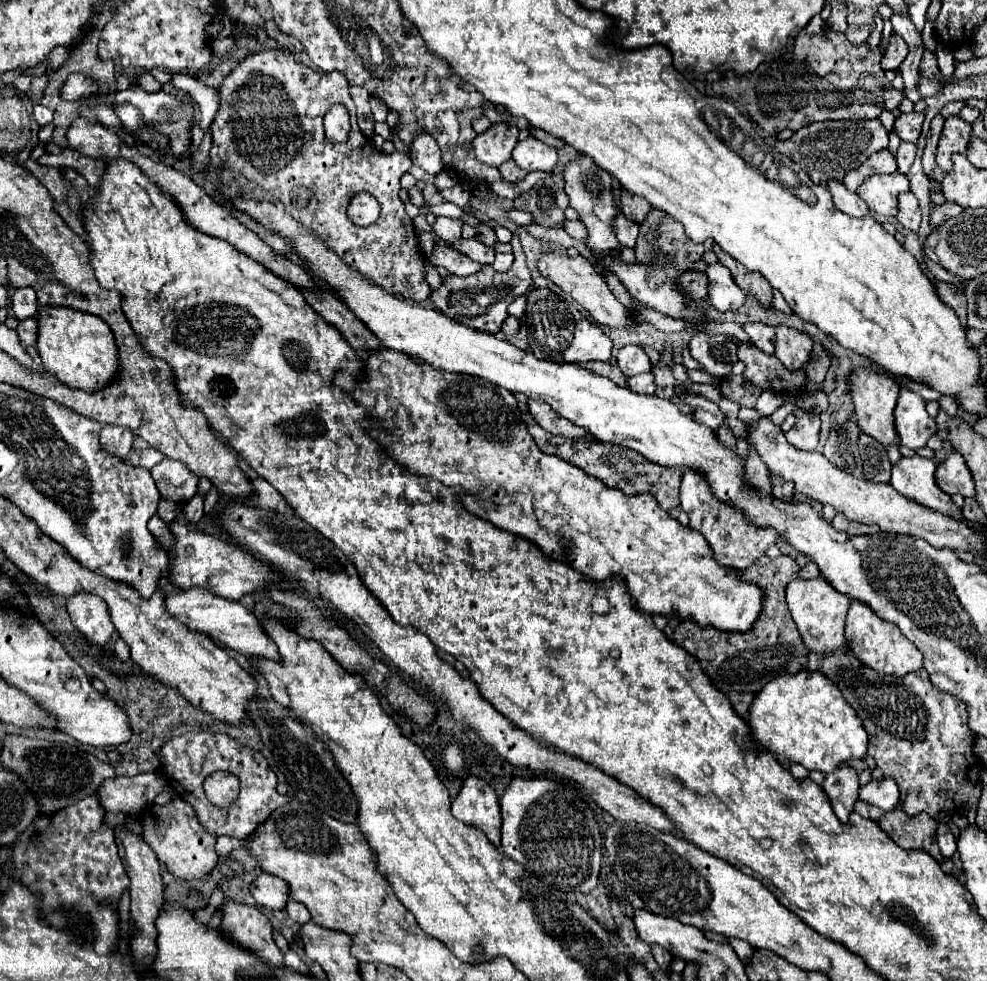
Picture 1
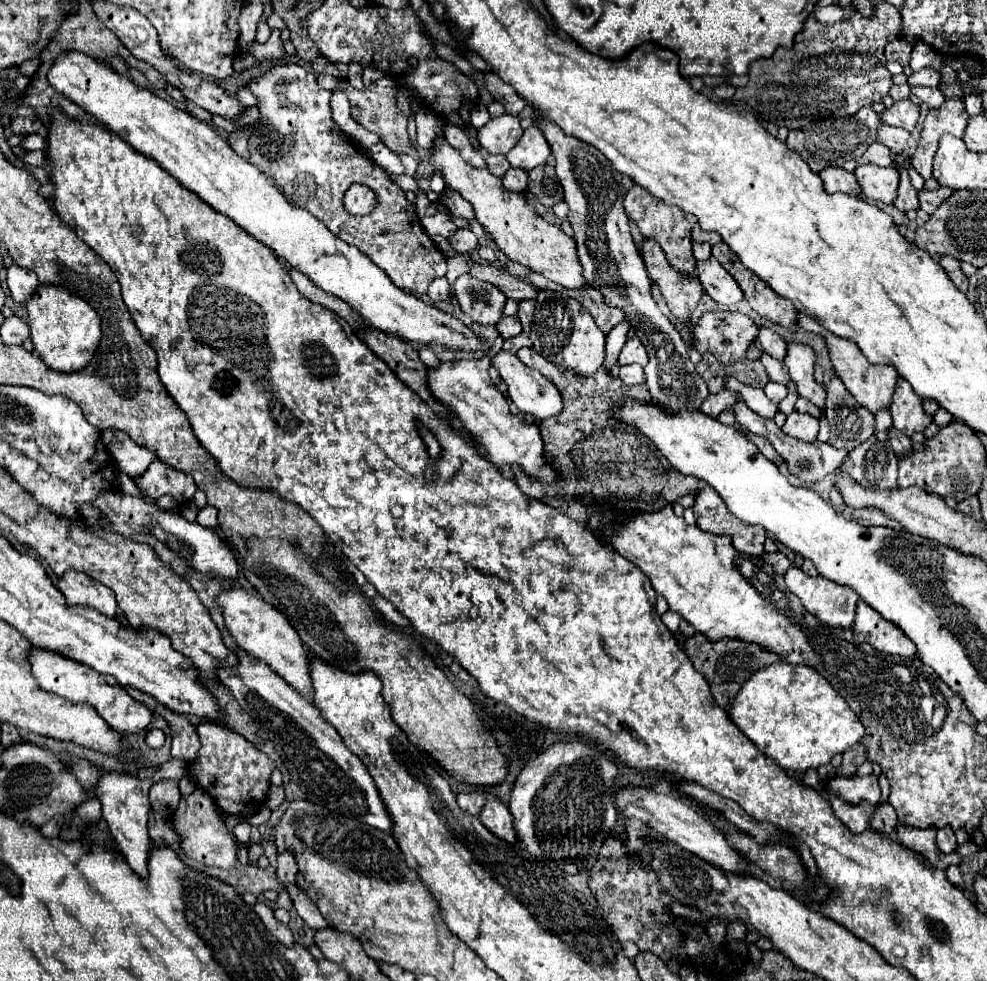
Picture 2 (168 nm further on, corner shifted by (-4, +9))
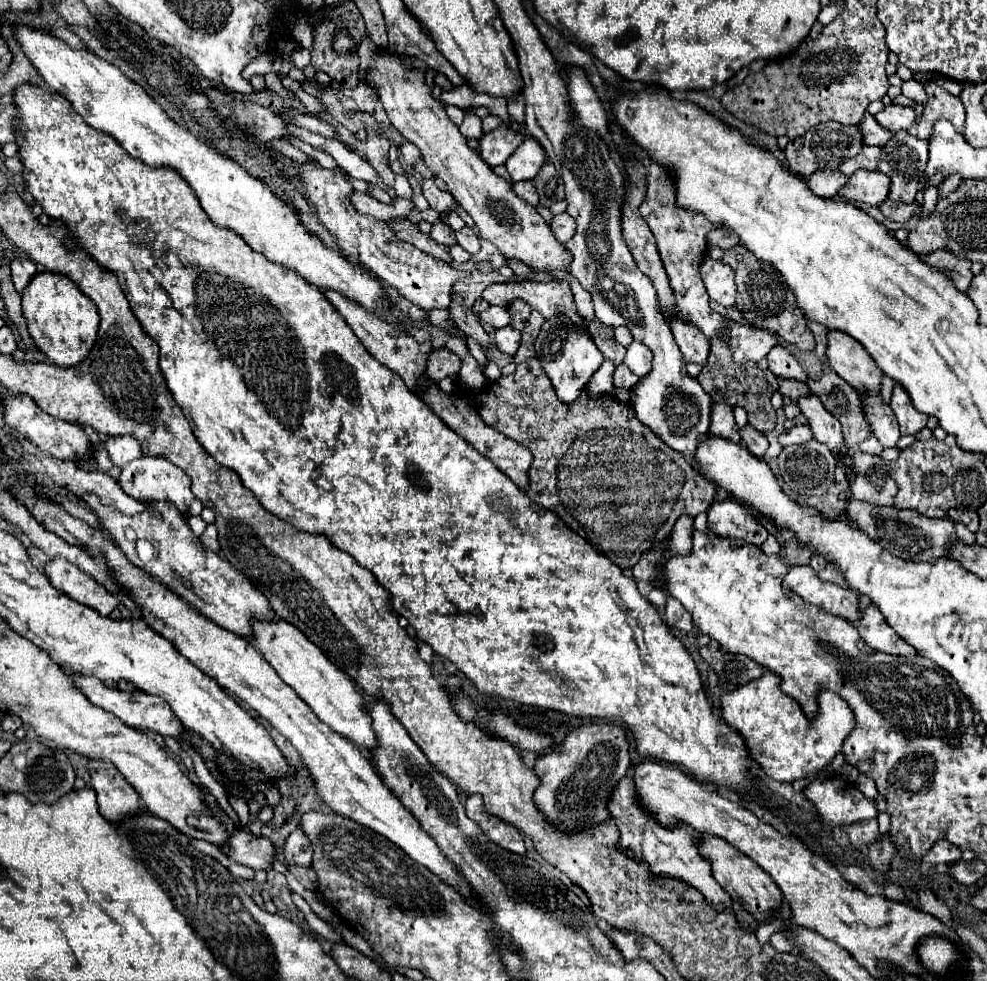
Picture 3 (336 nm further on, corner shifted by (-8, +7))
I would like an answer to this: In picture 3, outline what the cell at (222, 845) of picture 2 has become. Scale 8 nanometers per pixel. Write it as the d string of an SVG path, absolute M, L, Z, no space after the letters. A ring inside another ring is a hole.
M234 831L230 839L220 847L224 855L228 855L232 861L258 869L272 869L274 859L274 845L266 837L256 837L246 831Z

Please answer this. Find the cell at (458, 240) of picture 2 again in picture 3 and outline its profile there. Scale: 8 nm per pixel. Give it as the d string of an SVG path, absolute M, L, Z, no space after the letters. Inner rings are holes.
M462 227L460 231L456 231L456 239L470 255L476 255L480 251L480 239L474 233L474 229L470 229L470 227Z

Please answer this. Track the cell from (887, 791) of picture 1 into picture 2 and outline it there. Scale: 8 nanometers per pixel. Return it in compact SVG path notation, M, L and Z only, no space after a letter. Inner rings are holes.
M874 775L866 777L832 777L826 781L826 791L838 795L846 803L856 805L856 799L864 799L868 803L878 803L880 801L880 785Z

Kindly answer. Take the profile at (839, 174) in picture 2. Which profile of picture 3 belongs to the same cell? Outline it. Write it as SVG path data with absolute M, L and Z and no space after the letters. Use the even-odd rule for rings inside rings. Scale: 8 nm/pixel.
M816 171L808 177L810 191L820 197L836 197L838 191L848 183L848 177L842 171Z

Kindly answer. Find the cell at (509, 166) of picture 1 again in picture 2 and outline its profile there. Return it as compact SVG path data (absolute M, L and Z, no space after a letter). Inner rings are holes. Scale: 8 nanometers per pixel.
M510 167L502 179L508 191L518 191L518 193L526 191L526 181L528 181L528 173L522 169L514 169L514 167Z

